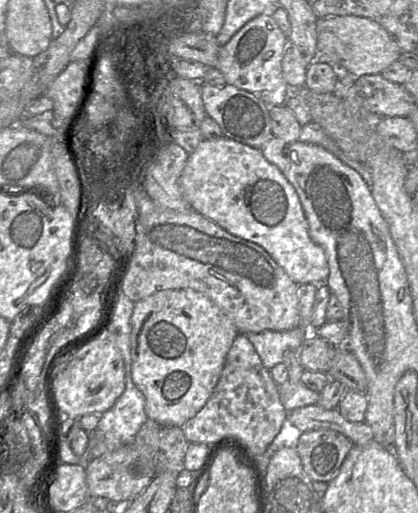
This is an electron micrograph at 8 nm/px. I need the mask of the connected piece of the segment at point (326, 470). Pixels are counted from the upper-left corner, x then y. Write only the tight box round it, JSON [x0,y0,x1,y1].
[296,429,353,483]

